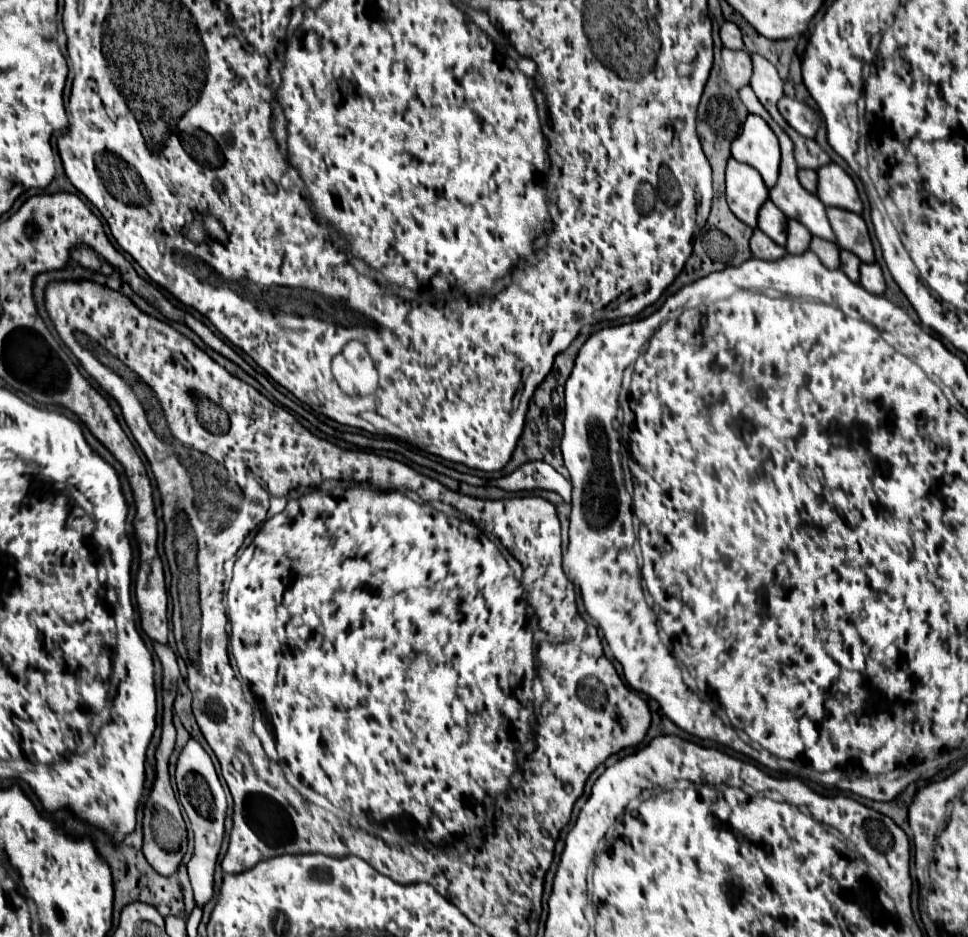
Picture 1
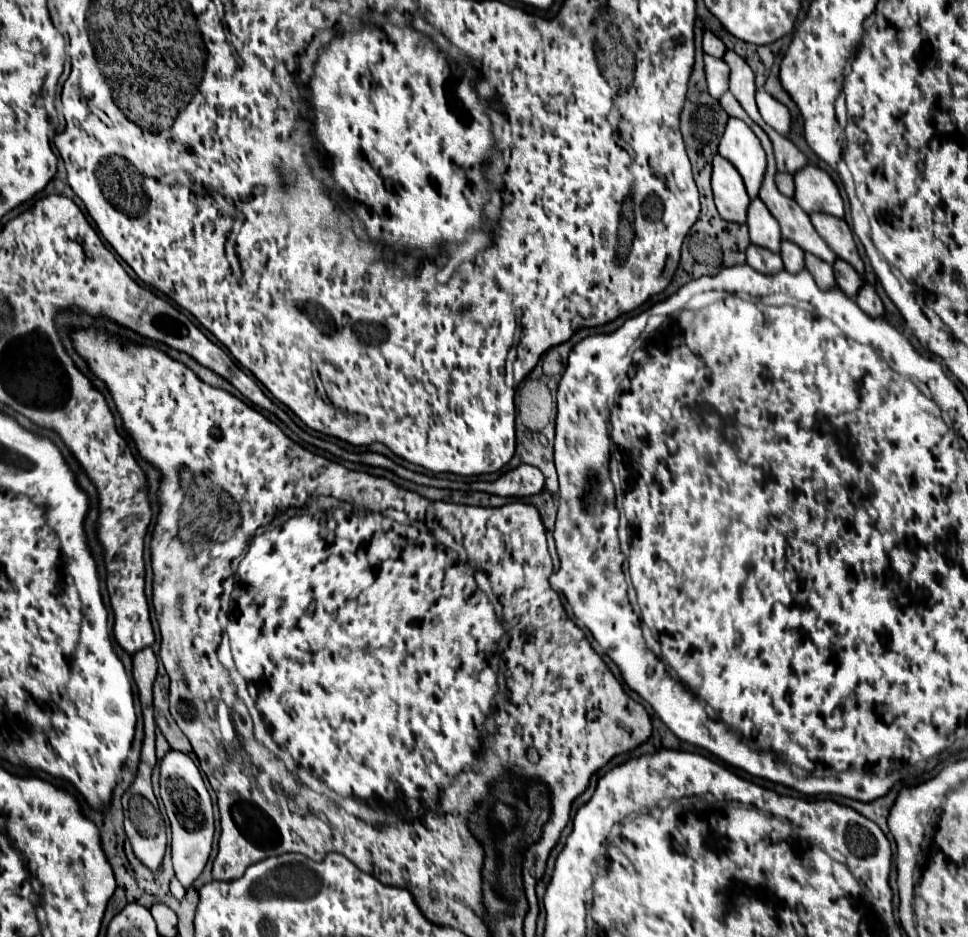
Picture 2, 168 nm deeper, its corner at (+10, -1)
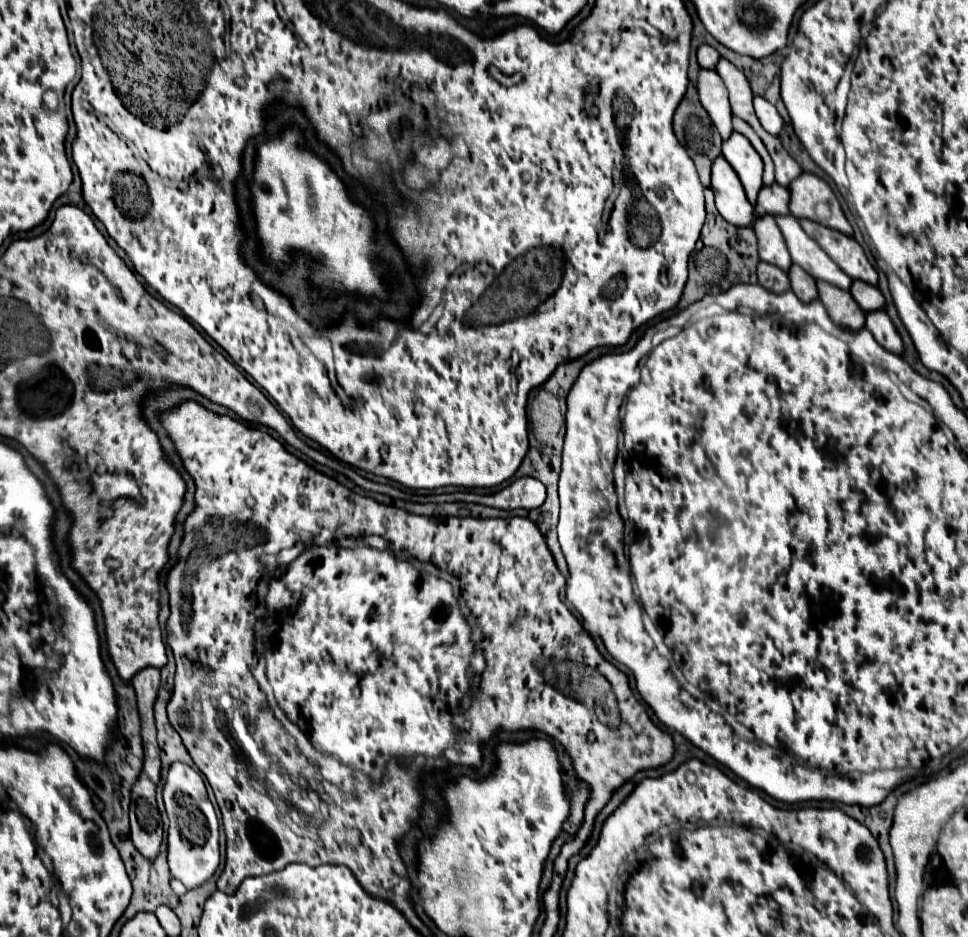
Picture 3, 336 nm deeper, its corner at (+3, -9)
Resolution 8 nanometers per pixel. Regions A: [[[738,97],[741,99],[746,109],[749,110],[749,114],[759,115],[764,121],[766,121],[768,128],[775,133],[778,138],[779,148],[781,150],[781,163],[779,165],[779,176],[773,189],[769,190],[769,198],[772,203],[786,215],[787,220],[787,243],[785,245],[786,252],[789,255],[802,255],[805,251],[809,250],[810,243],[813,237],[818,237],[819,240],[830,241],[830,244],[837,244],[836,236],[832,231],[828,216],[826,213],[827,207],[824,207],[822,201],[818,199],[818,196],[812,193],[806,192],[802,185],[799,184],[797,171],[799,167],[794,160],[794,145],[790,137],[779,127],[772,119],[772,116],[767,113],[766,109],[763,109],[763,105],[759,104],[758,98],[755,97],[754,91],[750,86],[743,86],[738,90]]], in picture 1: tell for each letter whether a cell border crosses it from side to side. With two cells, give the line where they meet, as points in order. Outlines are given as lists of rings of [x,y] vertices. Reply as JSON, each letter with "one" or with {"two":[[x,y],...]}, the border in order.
{"A":{"two":[[789,220],[798,221],[813,236]]}}

